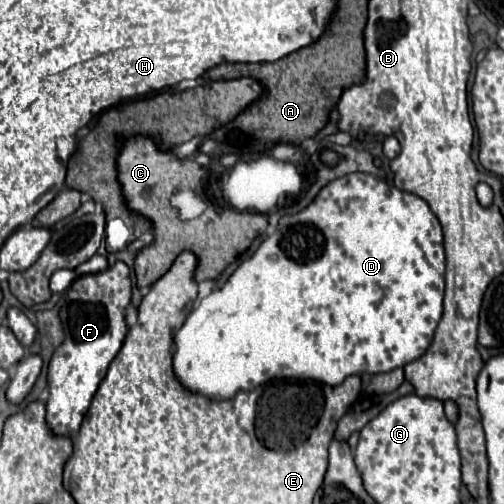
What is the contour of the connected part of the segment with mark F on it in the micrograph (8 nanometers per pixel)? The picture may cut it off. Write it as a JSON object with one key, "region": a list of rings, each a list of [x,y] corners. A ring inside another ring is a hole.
{"region":[[[115,262],[111,268],[103,272],[85,274],[73,280],[67,288],[65,308],[61,310],[61,320],[65,328],[63,344],[53,352],[47,370],[47,386],[49,386],[49,400],[47,408],[47,426],[55,436],[73,436],[83,416],[105,378],[105,372],[119,352],[125,334],[125,308],[131,300],[131,278],[129,268],[123,262]]]}

